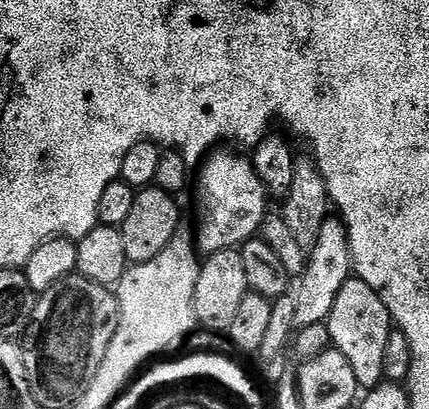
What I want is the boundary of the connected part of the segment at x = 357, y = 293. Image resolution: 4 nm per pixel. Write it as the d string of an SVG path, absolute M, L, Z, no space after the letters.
M351 277L344 289L340 289L336 305L332 305L328 326L333 350L348 357L348 365L352 365L352 373L356 373L359 388L369 389L383 382L384 352L392 330L392 320L378 292L371 289L363 279Z

